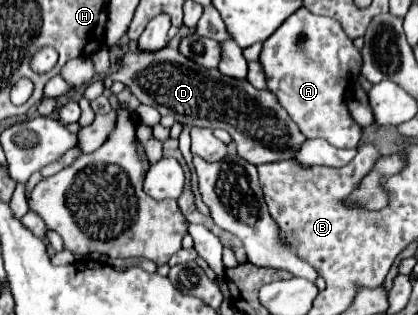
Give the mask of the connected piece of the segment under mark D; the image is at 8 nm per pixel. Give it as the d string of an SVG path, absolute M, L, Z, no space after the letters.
M173 46L157 52L125 54L125 66L113 74L113 80L129 86L141 104L153 106L161 116L173 116L187 126L227 130L237 146L237 154L253 166L293 160L295 150L307 140L269 90L255 90L247 80L225 78L219 70L205 70Z

